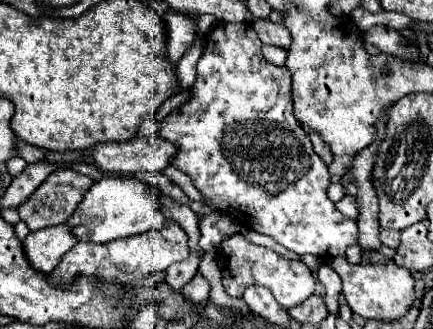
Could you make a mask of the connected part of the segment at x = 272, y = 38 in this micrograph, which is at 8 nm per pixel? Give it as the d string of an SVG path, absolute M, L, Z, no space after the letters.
M254 19L252 29L258 33L258 37L264 45L276 45L276 47L288 49L290 43L292 43L292 37L290 37L288 29L284 29L278 23L272 23L268 19Z

